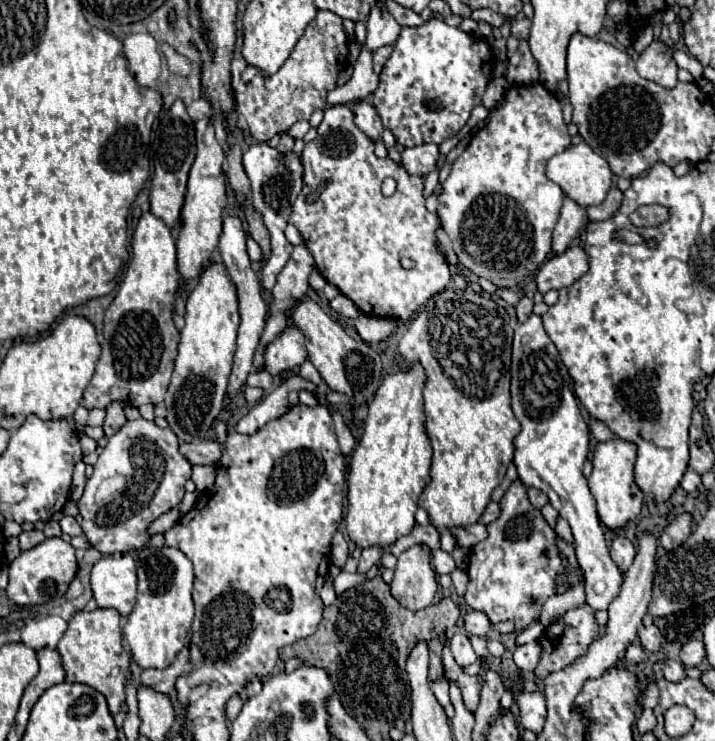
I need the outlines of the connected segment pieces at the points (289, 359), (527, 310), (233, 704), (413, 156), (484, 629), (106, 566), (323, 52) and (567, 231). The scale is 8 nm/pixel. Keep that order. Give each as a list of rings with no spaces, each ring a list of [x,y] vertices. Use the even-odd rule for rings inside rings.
[[[288,326],[278,338],[266,344],[264,350],[264,370],[272,376],[278,376],[282,370],[296,370],[308,358],[304,336],[296,326]]]
[[[526,296],[520,300],[520,304],[516,306],[518,322],[526,322],[526,320],[528,320],[528,316],[532,314],[532,306],[534,306],[534,302],[532,302],[530,298],[526,298]]]
[[[232,696],[232,698],[228,700],[228,704],[226,704],[226,718],[232,722],[232,720],[240,714],[240,708],[242,708],[240,696]]]
[[[424,144],[414,148],[404,148],[401,153],[401,164],[408,174],[428,176],[438,162],[438,146]]]
[[[470,610],[464,614],[464,628],[468,634],[476,634],[476,636],[486,636],[492,630],[492,624],[488,620],[488,616],[480,610]]]
[[[130,554],[106,556],[92,568],[92,592],[100,608],[116,608],[122,616],[128,616],[136,604],[136,562]]]
[[[316,14],[276,74],[264,76],[256,66],[246,66],[242,70],[240,82],[234,86],[236,112],[246,118],[250,134],[258,142],[268,142],[274,134],[286,132],[294,122],[308,120],[316,108],[326,108],[326,94],[336,88],[336,78],[346,62],[348,38],[342,18],[336,14]]]
[[[564,198],[564,206],[560,210],[560,220],[554,228],[554,238],[552,238],[552,252],[554,254],[562,254],[578,236],[580,228],[582,228],[582,220],[584,220],[586,210],[572,198]]]

